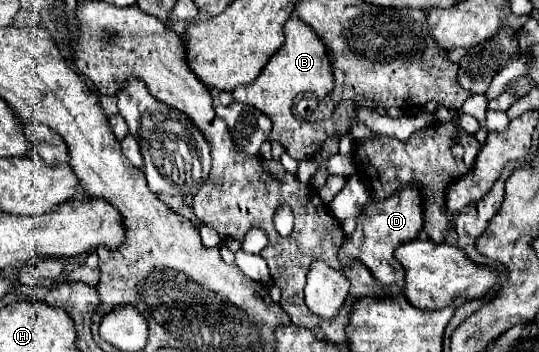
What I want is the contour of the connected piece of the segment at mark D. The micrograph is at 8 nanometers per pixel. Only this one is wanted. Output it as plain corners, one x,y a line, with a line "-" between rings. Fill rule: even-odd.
405,186
381,202
369,202
363,214
357,218
355,232
345,240
345,244
339,250
343,272
353,262
359,262
373,274
373,278
379,284
403,286
403,268
393,258
393,252
399,244
415,240
421,228
423,228
423,208
421,208
421,192
417,188
-
391,266
395,266
397,272
391,272

